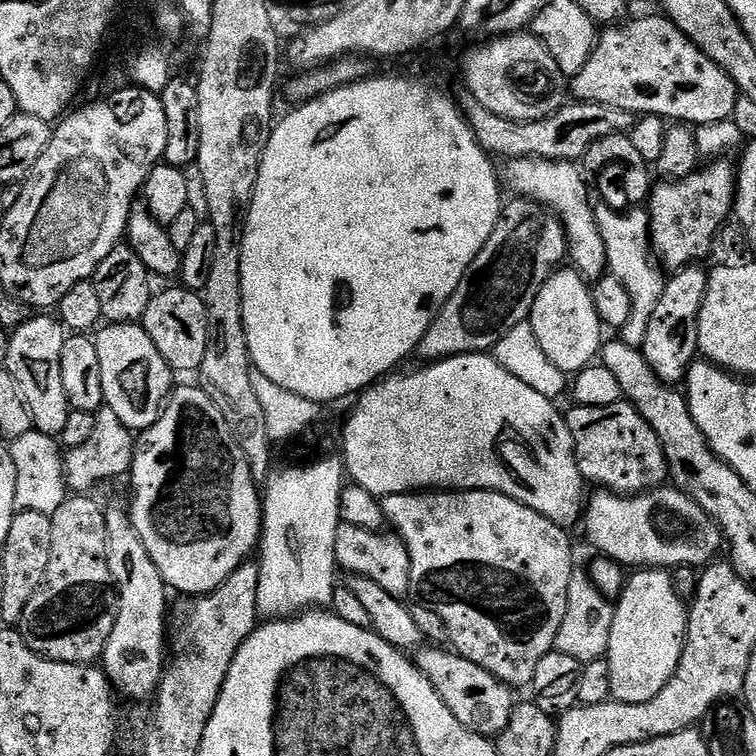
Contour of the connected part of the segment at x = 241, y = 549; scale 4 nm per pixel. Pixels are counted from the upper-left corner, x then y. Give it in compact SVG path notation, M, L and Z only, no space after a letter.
M195 385L179 388L177 387L169 395L163 410L160 411L158 422L154 422L154 426L139 433L130 473L130 481L132 480L130 511L134 530L138 530L138 538L142 538L142 546L146 546L146 554L150 554L154 566L158 566L158 574L162 574L165 585L173 593L181 592L182 595L188 596L187 598L195 598L205 596L218 586L222 586L222 582L226 582L226 578L230 578L230 574L234 574L234 570L238 570L238 566L251 557L248 555L251 552L253 555L257 551L264 530L264 510L261 489L258 487L257 480L250 474L246 454L242 454L242 450L238 450L238 442L234 442L234 434L230 434L230 426L226 426L226 418L222 418L222 410L218 410L218 406L214 406L214 402L210 402L210 398L203 388Z

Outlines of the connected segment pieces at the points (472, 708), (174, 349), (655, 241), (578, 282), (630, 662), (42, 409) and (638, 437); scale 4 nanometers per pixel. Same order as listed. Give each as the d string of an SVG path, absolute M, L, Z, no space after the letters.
M444 646L421 647L415 653L414 663L416 669L428 679L430 686L434 686L438 698L446 702L446 710L450 710L450 714L454 714L454 718L458 718L462 726L466 726L474 734L489 738L495 738L502 730L506 730L512 717L514 692L509 685L494 678L490 670L482 670L478 662L470 662L470 658Z
M175 286L165 292L157 291L152 297L150 306L146 306L146 314L142 321L146 334L150 334L150 342L158 346L158 354L166 358L173 373L199 373L202 358L206 358L206 342L208 341L208 319L206 318L206 302L199 292L191 292L189 288Z
M716 158L681 180L664 180L653 187L647 201L651 251L665 269L679 270L699 265L711 257L711 247L720 228L729 223L736 207L737 165Z
M575 270L564 271L553 271L542 286L532 307L530 331L534 338L538 338L546 358L550 358L550 362L554 362L558 370L565 374L575 374L589 367L595 361L592 360L595 356L597 359L601 355L602 325L598 318L598 310L594 310L592 289L584 277Z
M659 568L636 570L627 577L624 591L614 604L614 626L610 626L610 642L606 659L610 666L611 699L627 704L650 702L666 682L678 670L682 658L684 639L688 633L688 608L679 592L676 591L675 579L667 571Z
M36 314L24 324L10 332L8 338L8 353L3 363L6 371L14 374L18 386L22 386L22 394L26 394L26 403L30 406L33 429L44 435L59 438L66 426L66 418L70 418L73 409L68 407L66 389L62 386L62 346L66 339L66 329L59 319L52 314Z
M621 398L610 406L582 406L567 409L566 419L576 447L578 470L589 485L600 490L619 492L621 496L638 496L659 488L669 479L666 454L658 434L650 430L650 422Z

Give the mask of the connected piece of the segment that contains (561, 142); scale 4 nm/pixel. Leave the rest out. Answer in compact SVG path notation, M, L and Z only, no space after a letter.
M467 90L461 91L458 103L465 122L471 126L472 132L478 138L478 146L482 146L482 150L488 153L489 157L497 158L496 156L500 156L501 161L513 160L514 158L542 158L543 160L580 162L583 161L586 150L590 150L590 146L594 146L594 142L598 142L598 138L610 138L610 134L618 134L619 132L631 133L634 123L633 113L618 110L614 106L606 106L605 104L568 102L550 118L526 122L525 120L502 118L502 114L494 114L491 110L486 110L486 106L482 106L482 102L478 102L478 98L474 98L474 94L470 94Z

